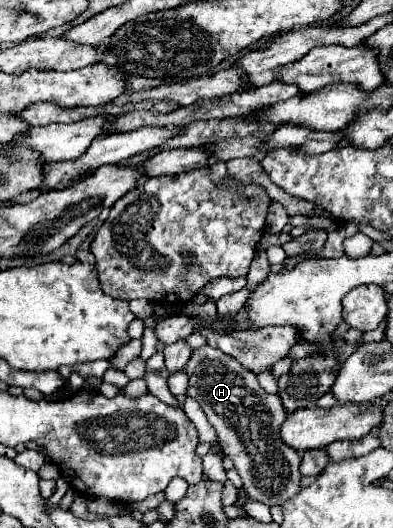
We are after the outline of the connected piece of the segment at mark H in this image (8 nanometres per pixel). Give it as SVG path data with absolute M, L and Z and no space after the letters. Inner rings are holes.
M196 348L184 370L190 380L186 396L200 402L208 422L218 434L218 440L222 440L222 448L226 448L226 456L232 458L250 498L266 506L280 506L286 500L292 500L302 488L302 476L298 472L300 456L278 440L278 428L286 418L286 410L278 396L266 394L254 372L246 372L246 368L218 348Z

